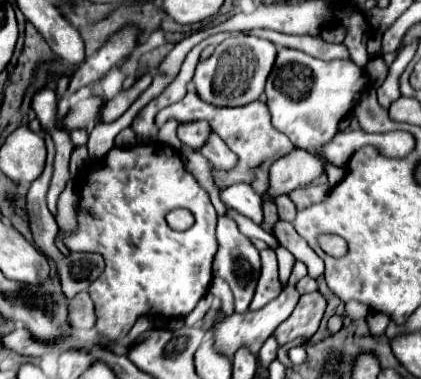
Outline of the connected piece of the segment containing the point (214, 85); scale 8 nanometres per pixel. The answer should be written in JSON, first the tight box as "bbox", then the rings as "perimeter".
{"bbox":[194,35,276,107],"perimeter":[[[246,35],[224,39],[206,61],[196,65],[196,73],[194,73],[196,91],[206,103],[216,107],[240,107],[252,103],[264,91],[264,83],[274,65],[274,59],[276,59],[276,47],[266,39],[246,37]]]}

